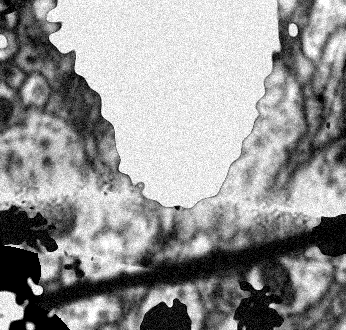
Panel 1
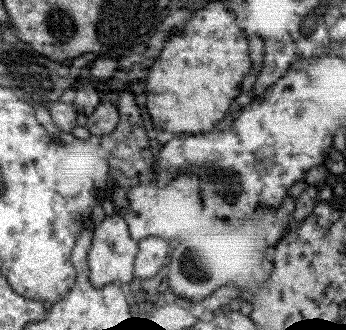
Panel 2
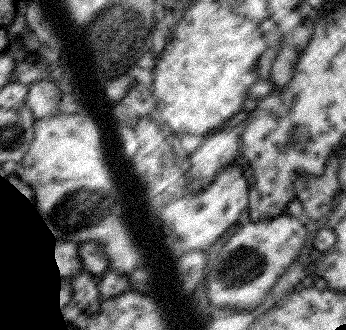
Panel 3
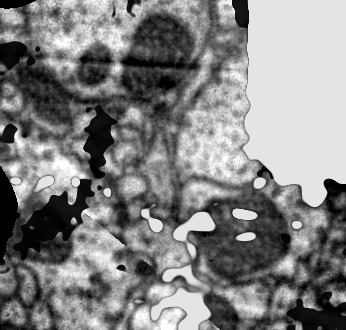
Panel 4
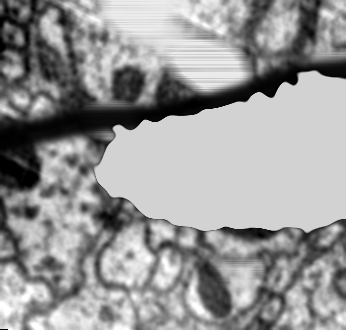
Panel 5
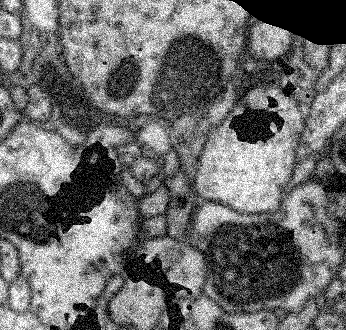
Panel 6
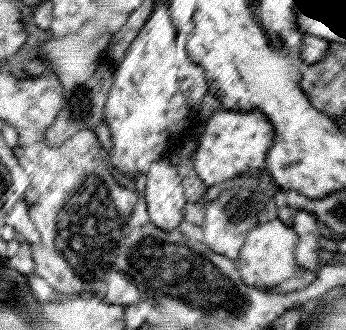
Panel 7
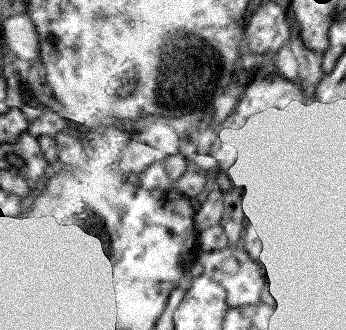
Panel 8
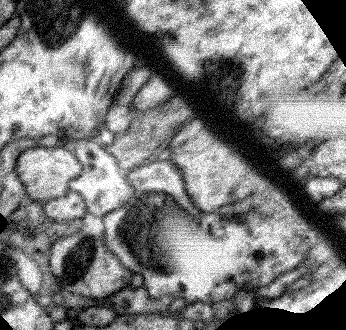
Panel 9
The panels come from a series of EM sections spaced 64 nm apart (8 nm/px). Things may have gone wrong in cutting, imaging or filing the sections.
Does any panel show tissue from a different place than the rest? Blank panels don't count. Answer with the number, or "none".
7

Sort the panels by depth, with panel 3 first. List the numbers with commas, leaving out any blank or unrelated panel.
3, 2, 1, 5, 9, 4, 6, 8

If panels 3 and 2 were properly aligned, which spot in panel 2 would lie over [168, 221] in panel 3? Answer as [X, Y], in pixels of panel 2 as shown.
[138, 202]

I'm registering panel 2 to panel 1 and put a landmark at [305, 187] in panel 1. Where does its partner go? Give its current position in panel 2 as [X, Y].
[257, 121]

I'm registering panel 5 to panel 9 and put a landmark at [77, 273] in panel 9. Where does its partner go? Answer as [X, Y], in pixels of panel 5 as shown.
[226, 304]

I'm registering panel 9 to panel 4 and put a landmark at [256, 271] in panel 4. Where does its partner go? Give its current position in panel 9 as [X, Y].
[135, 265]

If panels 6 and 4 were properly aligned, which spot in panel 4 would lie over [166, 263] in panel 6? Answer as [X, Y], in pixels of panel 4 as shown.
[155, 245]

